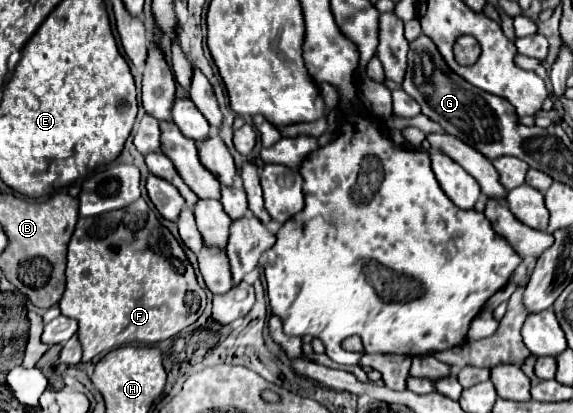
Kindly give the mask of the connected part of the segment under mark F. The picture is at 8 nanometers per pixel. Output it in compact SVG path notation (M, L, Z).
M143 198L119 212L79 218L69 242L65 276L67 284L59 308L63 316L79 322L77 336L83 348L83 362L125 344L155 344L167 340L191 326L205 310L205 290L199 286L191 262Z

